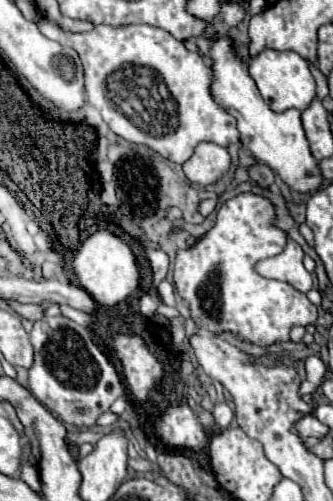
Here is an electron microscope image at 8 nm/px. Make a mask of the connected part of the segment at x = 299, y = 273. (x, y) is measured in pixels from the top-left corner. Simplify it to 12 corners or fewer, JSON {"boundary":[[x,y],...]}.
{"boundary":[[288,237],[280,255],[258,261],[262,277],[312,289],[302,247]]}

